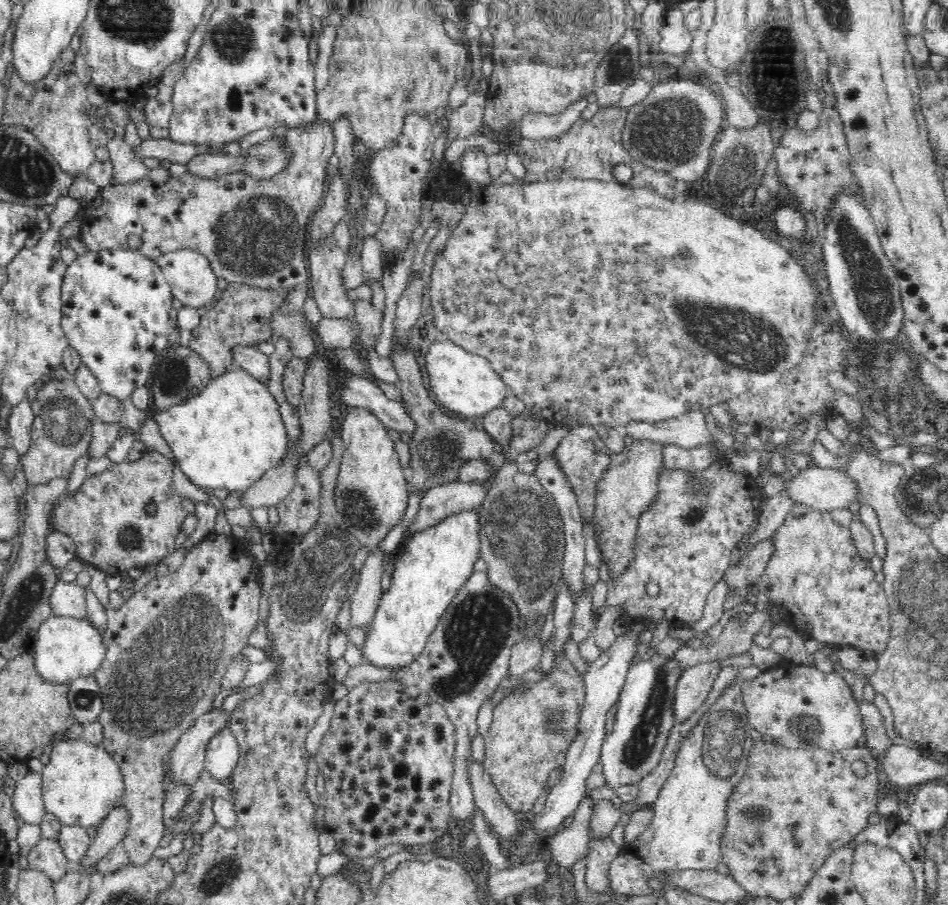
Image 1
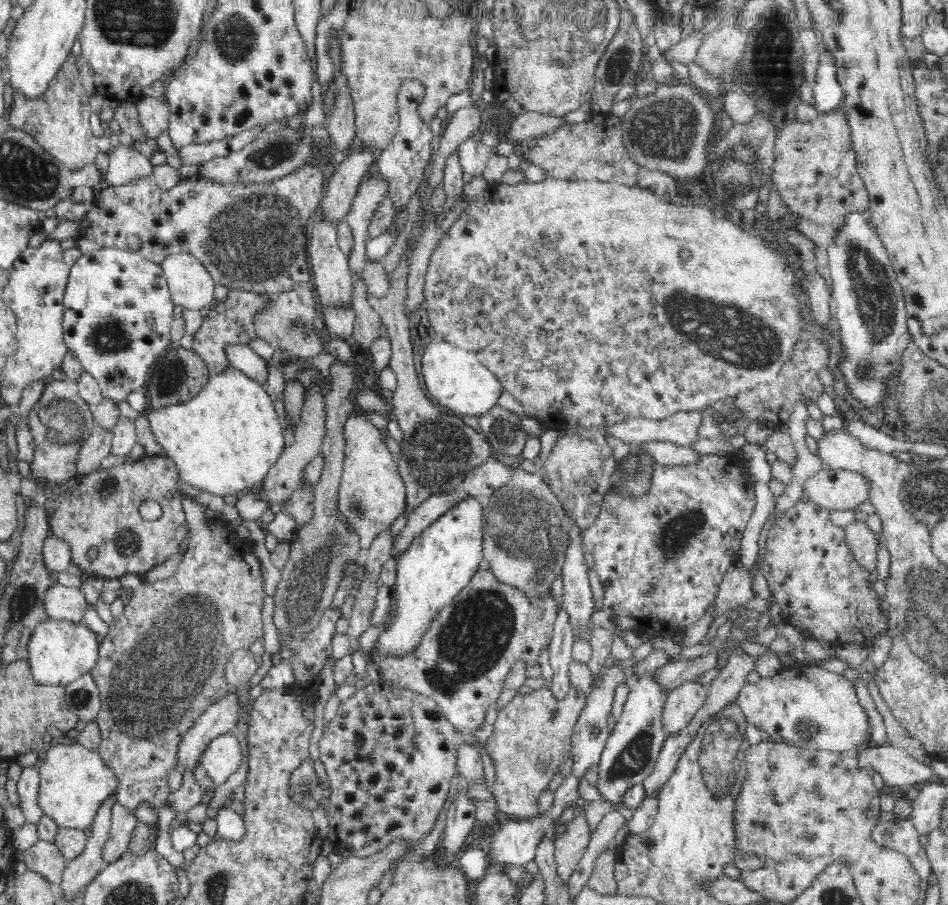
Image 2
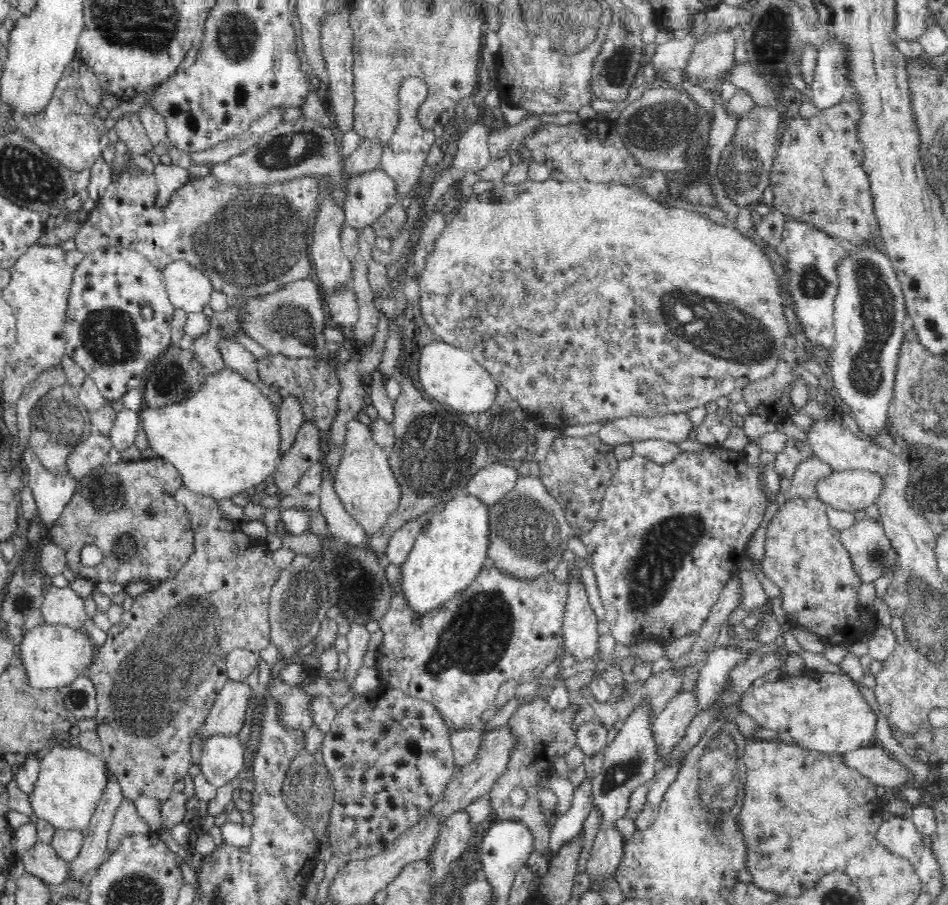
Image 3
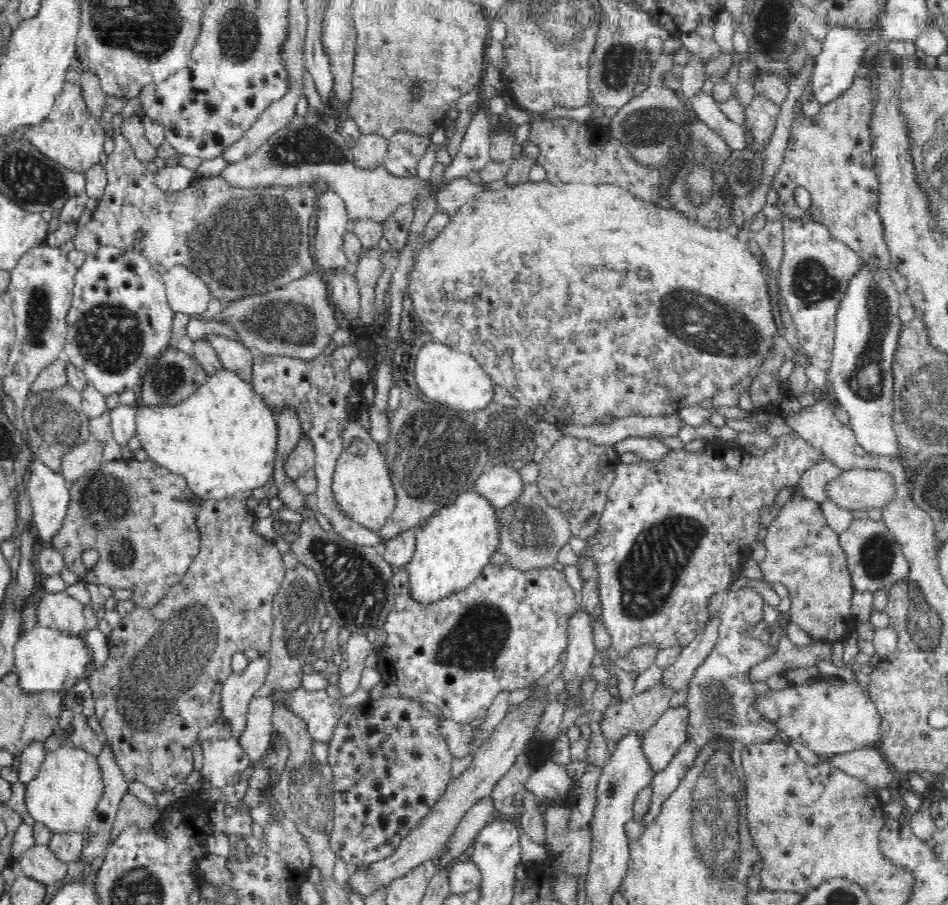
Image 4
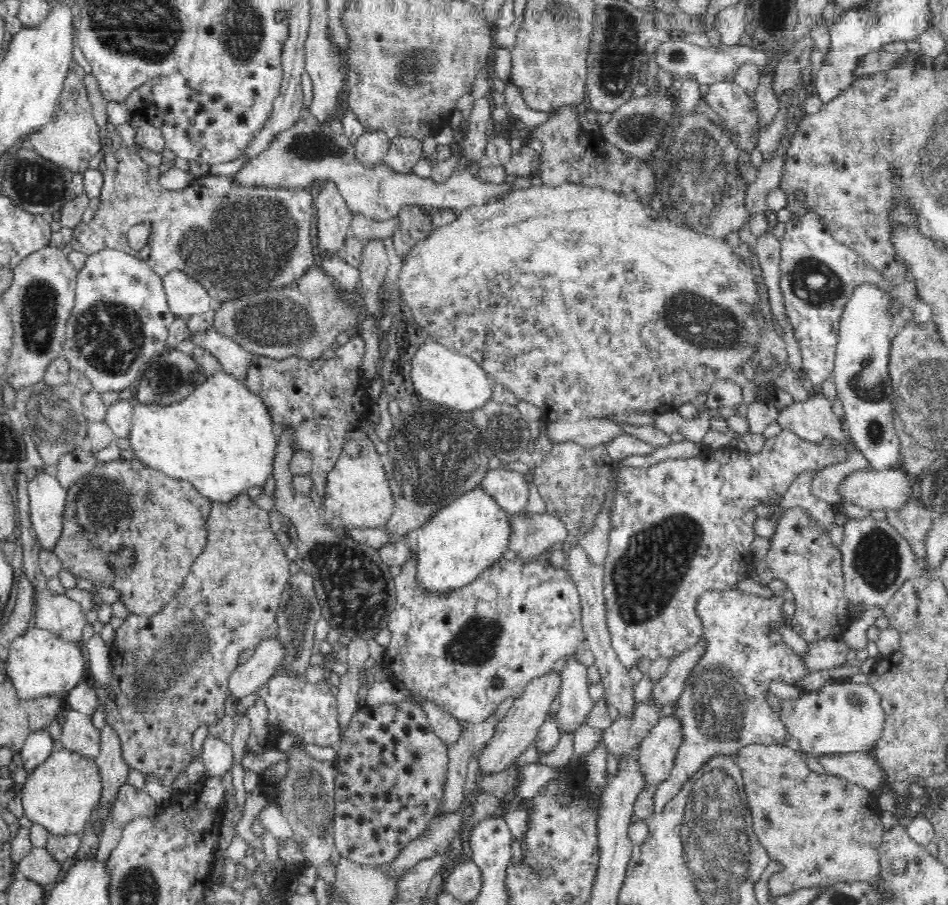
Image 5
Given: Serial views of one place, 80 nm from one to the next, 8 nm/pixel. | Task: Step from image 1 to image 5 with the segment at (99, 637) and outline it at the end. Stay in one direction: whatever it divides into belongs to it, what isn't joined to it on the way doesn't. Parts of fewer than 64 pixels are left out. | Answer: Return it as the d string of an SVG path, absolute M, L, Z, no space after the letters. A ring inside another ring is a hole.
M31 625L23 636L12 642L5 669L8 677L13 680L18 697L31 699L44 695L61 696L81 683L86 670L86 660L80 644L67 642L50 630Z

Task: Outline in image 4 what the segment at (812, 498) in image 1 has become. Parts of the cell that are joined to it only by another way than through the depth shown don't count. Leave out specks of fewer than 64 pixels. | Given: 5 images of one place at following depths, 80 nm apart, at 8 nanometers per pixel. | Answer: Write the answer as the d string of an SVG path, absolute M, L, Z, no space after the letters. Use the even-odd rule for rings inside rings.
M876 469L842 471L824 487L828 499L852 512L882 506L891 498L893 490L891 474Z

